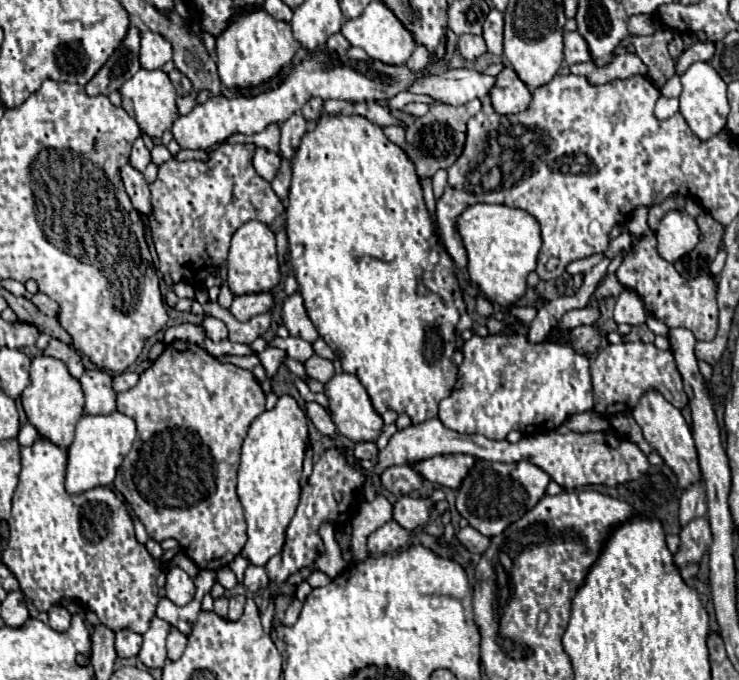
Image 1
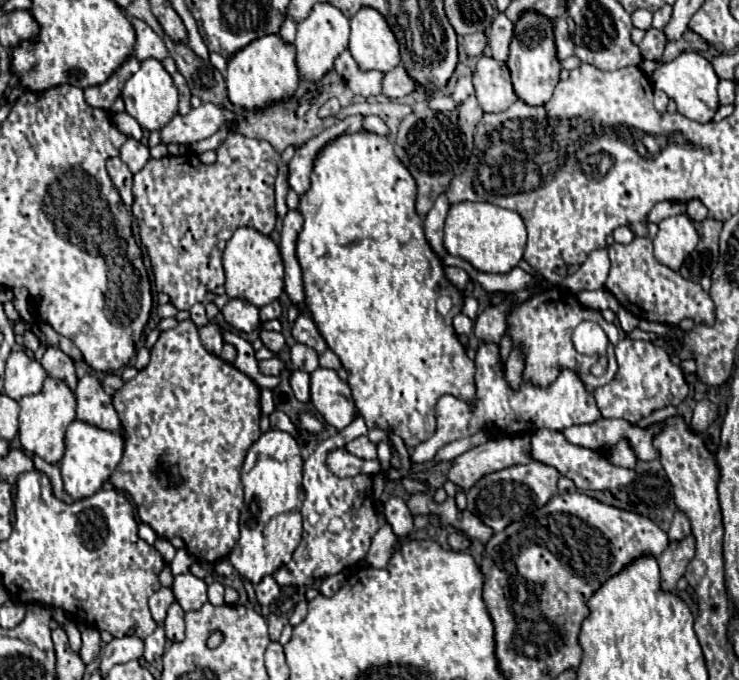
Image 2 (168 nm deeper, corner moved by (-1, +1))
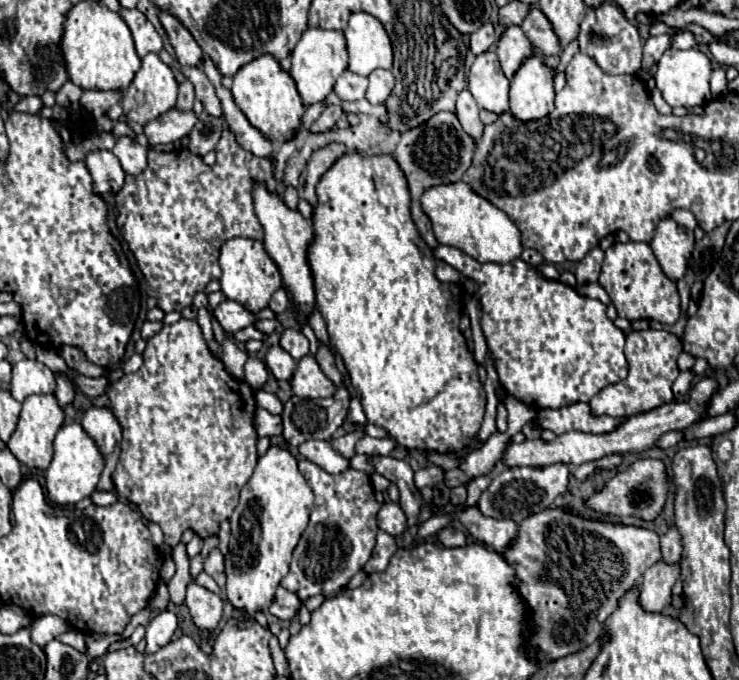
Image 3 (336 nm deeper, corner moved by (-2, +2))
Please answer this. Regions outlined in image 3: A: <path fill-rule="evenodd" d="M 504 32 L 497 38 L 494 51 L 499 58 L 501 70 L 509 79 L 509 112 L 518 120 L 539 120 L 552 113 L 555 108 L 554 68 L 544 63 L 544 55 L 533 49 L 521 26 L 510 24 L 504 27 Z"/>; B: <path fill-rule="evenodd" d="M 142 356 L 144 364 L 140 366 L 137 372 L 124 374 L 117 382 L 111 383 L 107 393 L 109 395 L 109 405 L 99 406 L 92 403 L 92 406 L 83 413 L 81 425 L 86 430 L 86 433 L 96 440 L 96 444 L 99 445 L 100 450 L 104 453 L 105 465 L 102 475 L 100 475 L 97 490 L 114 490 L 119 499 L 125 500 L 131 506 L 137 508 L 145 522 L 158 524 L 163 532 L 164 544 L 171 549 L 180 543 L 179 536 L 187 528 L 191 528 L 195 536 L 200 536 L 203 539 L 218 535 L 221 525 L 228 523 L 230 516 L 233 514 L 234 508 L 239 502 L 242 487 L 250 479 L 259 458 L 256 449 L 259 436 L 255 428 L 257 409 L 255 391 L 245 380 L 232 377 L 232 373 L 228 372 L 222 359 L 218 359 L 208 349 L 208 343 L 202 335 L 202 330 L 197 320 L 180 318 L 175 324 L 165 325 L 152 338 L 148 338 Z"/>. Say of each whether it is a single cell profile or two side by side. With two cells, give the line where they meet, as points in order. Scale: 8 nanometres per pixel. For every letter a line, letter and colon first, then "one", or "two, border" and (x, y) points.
A: two, border (533, 49), (522, 60), (509, 79)
B: two, border (108, 406), (121, 427), (122, 434), (120, 452), (114, 471), (111, 474), (114, 489)

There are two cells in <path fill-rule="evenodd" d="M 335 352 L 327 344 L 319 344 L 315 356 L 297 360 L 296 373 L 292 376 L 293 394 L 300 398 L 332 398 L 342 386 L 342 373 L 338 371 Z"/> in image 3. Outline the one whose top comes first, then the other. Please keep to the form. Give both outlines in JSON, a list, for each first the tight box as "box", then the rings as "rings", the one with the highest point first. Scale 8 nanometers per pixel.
[{"box":[313,344,342,386],"rings":[[[319,344],[318,350],[313,358],[315,358],[320,369],[336,386],[342,386],[342,373],[338,371],[335,360],[335,352],[327,346],[327,344]]]},{"box":[289,356,339,398],"rings":[[[313,356],[297,360],[296,373],[289,382],[293,394],[300,398],[332,398],[339,387],[322,372]]]}]

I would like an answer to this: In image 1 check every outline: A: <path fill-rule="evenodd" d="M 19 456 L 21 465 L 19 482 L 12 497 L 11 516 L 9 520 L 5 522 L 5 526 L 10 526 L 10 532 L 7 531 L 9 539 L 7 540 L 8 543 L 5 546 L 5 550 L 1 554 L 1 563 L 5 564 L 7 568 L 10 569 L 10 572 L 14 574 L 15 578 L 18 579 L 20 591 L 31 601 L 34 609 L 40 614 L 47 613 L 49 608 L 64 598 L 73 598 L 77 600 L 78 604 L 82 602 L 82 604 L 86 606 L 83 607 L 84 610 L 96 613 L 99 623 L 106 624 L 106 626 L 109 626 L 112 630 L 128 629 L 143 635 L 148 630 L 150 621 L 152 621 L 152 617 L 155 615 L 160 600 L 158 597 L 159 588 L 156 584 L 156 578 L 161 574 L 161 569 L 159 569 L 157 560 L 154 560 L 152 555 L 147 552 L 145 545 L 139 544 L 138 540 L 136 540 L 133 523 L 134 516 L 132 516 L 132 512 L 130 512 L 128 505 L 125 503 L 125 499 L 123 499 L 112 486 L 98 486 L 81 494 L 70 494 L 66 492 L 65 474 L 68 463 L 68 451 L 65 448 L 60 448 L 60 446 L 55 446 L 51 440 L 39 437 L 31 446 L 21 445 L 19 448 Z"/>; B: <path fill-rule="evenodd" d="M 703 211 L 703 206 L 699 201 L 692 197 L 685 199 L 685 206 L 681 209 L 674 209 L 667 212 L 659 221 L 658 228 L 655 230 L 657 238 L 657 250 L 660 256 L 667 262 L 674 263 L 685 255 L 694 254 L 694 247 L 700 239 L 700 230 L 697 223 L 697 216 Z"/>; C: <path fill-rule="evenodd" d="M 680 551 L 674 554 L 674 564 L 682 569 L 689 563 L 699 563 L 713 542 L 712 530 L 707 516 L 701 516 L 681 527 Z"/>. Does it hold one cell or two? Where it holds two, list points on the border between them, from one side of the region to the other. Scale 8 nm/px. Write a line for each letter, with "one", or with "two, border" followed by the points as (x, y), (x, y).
A: one
B: one
C: one

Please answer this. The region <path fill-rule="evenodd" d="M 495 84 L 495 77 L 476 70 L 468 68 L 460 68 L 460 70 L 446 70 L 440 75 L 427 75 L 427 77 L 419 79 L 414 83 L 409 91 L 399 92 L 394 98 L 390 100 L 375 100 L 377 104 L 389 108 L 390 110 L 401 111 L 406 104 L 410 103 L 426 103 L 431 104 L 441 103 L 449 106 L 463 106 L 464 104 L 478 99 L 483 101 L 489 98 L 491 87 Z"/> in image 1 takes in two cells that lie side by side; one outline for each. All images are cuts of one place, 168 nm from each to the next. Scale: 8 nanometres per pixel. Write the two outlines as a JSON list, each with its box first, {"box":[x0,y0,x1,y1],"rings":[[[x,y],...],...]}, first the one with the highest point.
[{"box":[409,68,494,106],"rings":[[[460,68],[460,70],[446,70],[440,75],[427,75],[414,83],[409,92],[425,94],[436,100],[436,103],[463,106],[475,99],[483,101],[489,98],[494,84],[494,76]]]},{"box":[374,90,436,111],"rings":[[[406,90],[404,92],[399,92],[390,100],[375,100],[374,102],[384,106],[385,108],[388,107],[390,110],[396,109],[397,111],[401,111],[406,104],[410,103],[426,103],[429,104],[428,106],[431,106],[431,104],[436,104],[436,100],[426,96],[425,94],[418,95]]]}]

